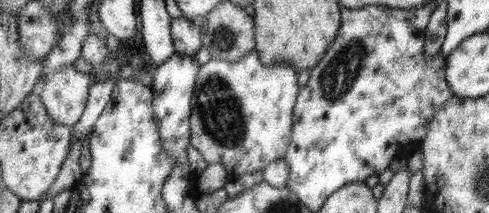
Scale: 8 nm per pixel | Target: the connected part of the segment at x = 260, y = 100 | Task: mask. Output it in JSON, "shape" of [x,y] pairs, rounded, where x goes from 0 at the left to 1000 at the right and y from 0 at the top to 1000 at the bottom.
{"shape":[[[519,235],[489,291],[431,277],[409,310],[393,465],[391,667],[425,770],[454,770],[472,836],[538,803],[560,751],[579,746],[595,690],[595,592],[603,592],[603,469],[607,469],[607,347],[597,300],[569,291],[538,300],[530,244]]]}

